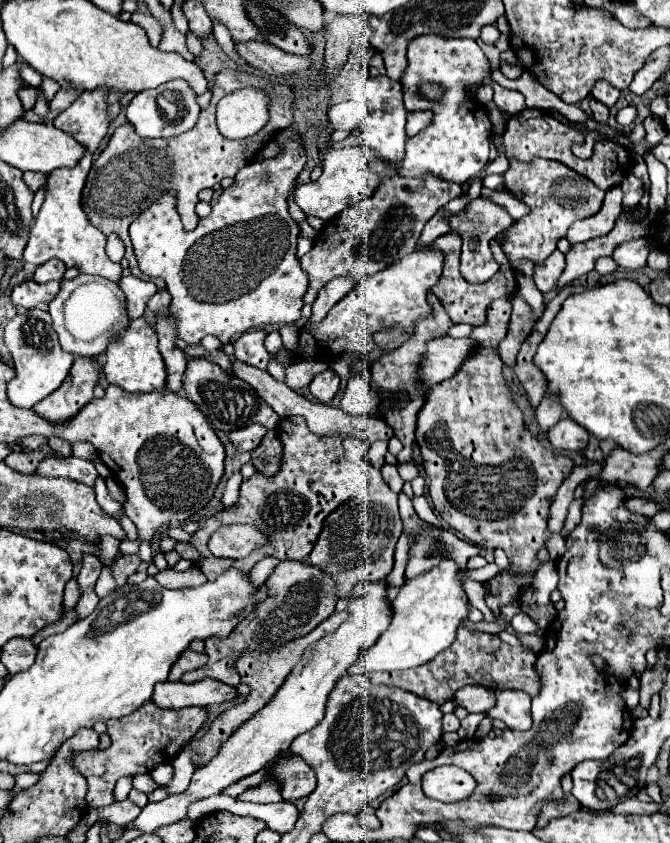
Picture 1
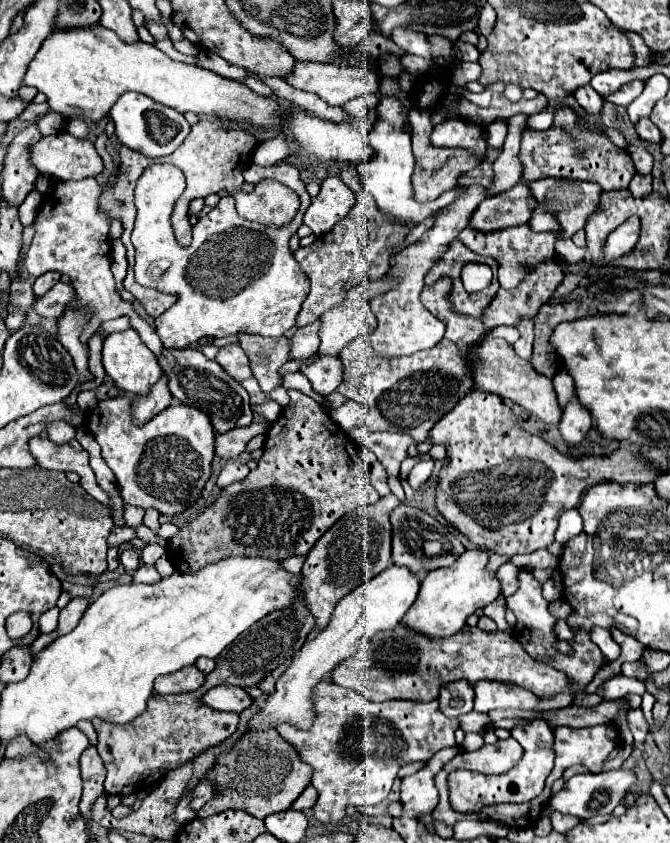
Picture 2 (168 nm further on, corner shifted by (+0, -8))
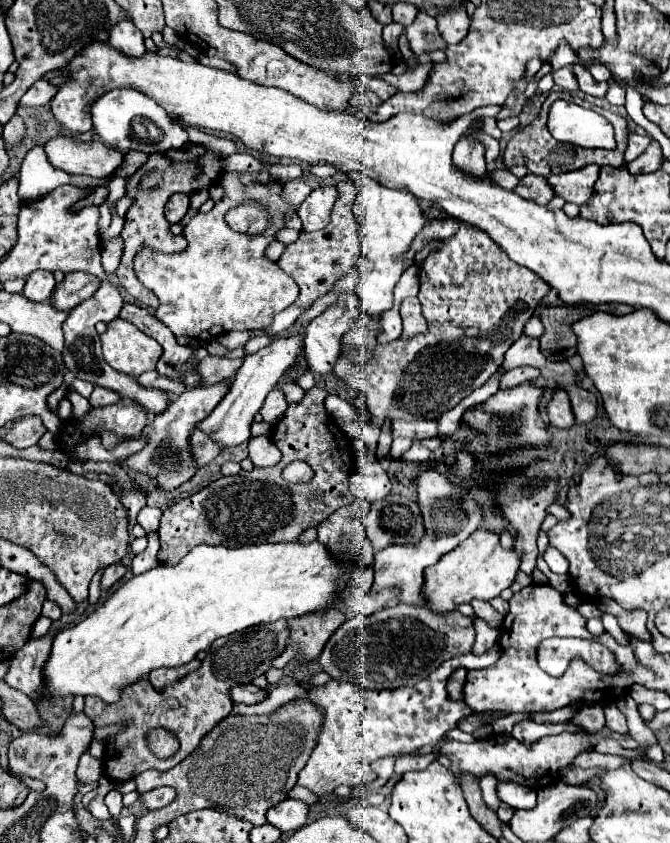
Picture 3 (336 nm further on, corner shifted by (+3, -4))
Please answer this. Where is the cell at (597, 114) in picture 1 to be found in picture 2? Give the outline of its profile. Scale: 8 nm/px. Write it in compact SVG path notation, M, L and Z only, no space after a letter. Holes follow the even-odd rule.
M590 86L578 88L576 94L574 94L574 98L586 110L586 114L590 114L590 116L598 116L600 110L602 110L602 106L604 106L602 96L598 92L594 92L594 88L590 88Z

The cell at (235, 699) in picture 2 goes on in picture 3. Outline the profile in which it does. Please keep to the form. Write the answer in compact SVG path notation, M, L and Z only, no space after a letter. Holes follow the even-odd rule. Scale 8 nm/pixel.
M241 684L231 688L231 700L233 702L243 702L243 704L257 704L267 698L267 690L257 688L255 684Z

